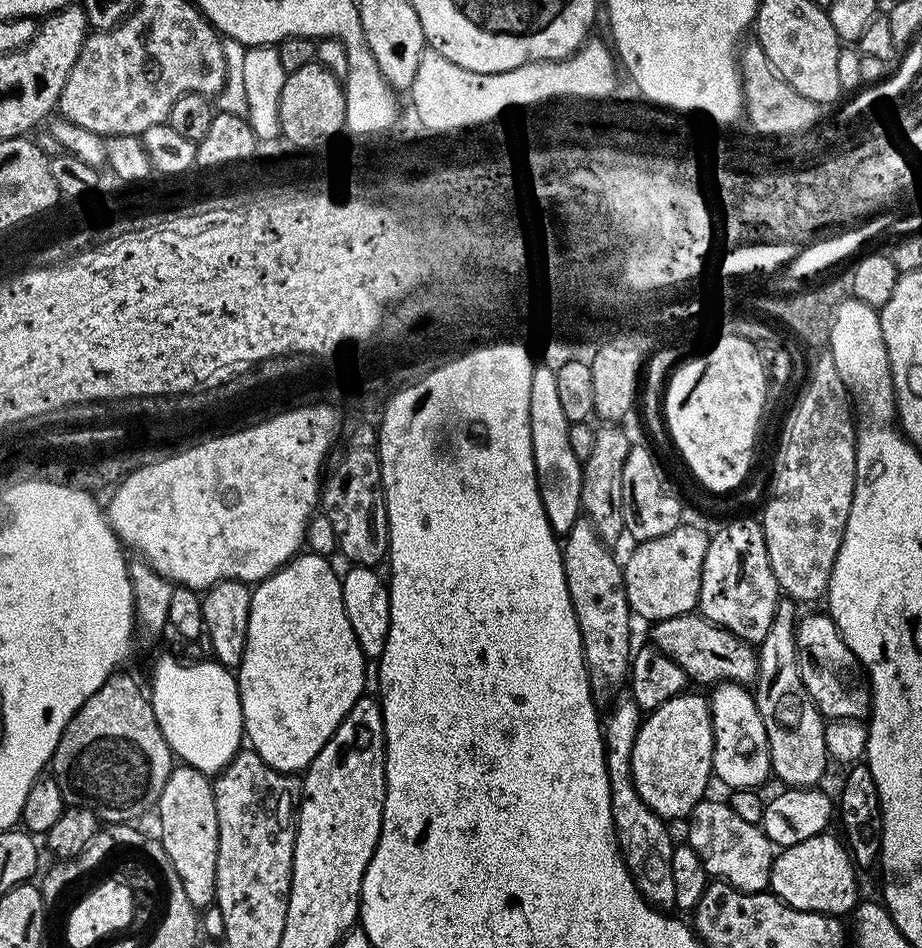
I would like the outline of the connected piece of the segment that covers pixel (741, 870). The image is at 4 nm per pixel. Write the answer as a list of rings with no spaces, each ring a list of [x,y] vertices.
[[[711,798],[700,800],[695,804],[694,810],[688,817],[687,824],[688,836],[686,836],[686,842],[698,853],[703,868],[707,870],[709,877],[719,878],[746,893],[763,892],[770,886],[769,876],[772,873],[772,864],[776,857],[774,845],[759,825],[743,821],[728,806],[727,801],[711,800]]]

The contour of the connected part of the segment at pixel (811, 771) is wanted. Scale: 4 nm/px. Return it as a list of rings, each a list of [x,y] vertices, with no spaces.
[[[787,598],[776,605],[774,622],[758,646],[760,671],[754,684],[754,695],[770,742],[772,776],[789,788],[815,788],[830,765],[830,757],[826,750],[825,717],[820,715],[800,680],[800,665],[796,659],[796,608],[797,605]]]

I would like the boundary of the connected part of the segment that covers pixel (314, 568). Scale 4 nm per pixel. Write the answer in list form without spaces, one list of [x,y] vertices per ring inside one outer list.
[[[304,550],[289,562],[276,571],[273,576],[268,576],[261,580],[259,584],[252,588],[252,601],[250,602],[250,622],[248,623],[248,633],[246,634],[246,650],[242,654],[242,662],[238,669],[238,683],[240,685],[240,705],[242,706],[242,718],[244,719],[244,735],[251,751],[279,772],[289,774],[303,773],[310,766],[310,762],[326,746],[326,742],[338,730],[342,718],[350,714],[350,706],[358,702],[360,696],[365,695],[364,688],[364,663],[366,657],[363,650],[358,646],[358,638],[354,638],[354,630],[350,630],[350,618],[346,618],[346,606],[342,602],[341,577],[336,576],[332,569],[333,561],[326,556],[316,556],[314,553]]]

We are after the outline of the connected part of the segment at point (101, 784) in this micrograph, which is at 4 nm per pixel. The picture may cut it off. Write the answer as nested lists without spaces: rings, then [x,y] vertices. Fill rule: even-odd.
[[[120,670],[113,674],[98,691],[94,694],[90,694],[90,698],[86,698],[86,702],[76,711],[74,718],[70,718],[66,730],[62,730],[62,738],[58,738],[58,746],[54,750],[54,754],[50,761],[50,774],[58,782],[58,790],[62,790],[62,798],[64,799],[65,805],[74,808],[89,808],[100,821],[107,822],[112,826],[120,826],[125,822],[131,822],[144,811],[150,811],[159,805],[162,786],[166,786],[166,778],[170,778],[173,767],[174,753],[172,747],[166,742],[162,730],[158,726],[158,718],[152,709],[152,701],[149,693],[145,691],[145,689],[144,692],[140,689],[140,684],[134,677],[127,676],[124,670]]]

